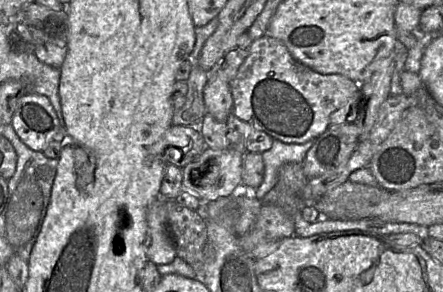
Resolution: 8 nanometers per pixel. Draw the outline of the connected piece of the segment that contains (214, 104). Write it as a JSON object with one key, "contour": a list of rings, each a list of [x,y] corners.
{"contour":[[[217,75],[210,77],[204,88],[204,103],[207,113],[218,121],[227,122],[234,105],[230,82]]]}

